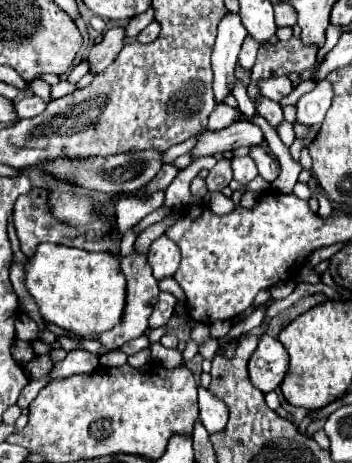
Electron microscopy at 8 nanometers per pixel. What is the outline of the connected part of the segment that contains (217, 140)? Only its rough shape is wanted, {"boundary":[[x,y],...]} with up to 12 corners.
{"boundary":[[240,120],[218,132],[206,130],[190,150],[192,160],[240,146],[260,146],[256,124]]}

